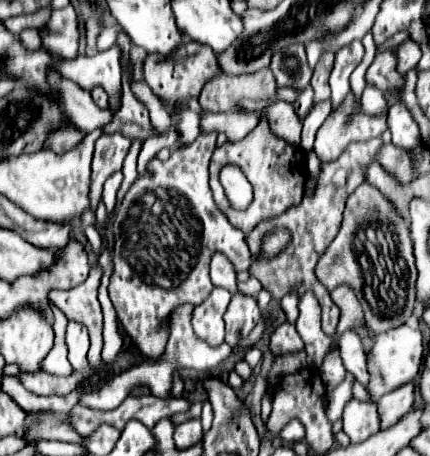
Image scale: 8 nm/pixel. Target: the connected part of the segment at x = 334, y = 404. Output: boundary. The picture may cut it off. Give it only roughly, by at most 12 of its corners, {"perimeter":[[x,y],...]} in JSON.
{"perimeter":[[355,378],[347,380],[331,390],[325,398],[325,412],[331,422],[341,418]]}

